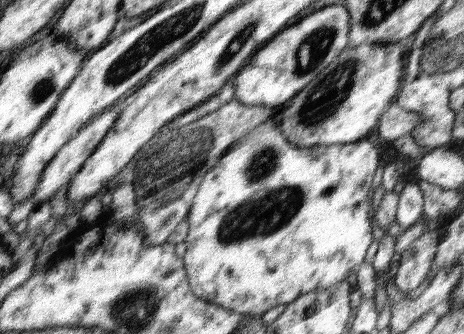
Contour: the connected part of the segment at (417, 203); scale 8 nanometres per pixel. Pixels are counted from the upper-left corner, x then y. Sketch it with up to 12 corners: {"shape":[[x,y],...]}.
{"shape":[[416,184],[400,186],[395,223],[421,221],[424,196]]}

